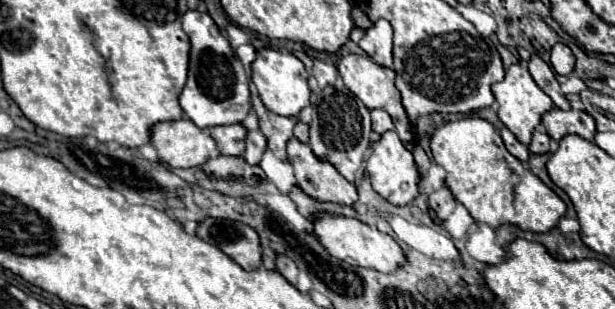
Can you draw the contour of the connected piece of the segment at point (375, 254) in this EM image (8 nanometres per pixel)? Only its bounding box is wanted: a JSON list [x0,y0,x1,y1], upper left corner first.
[313,214,407,274]

